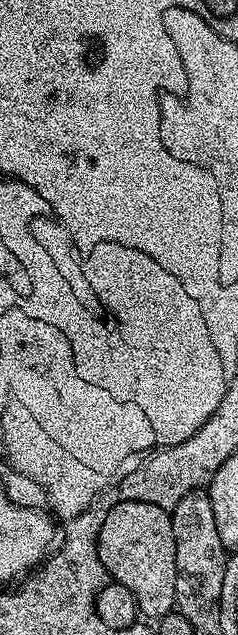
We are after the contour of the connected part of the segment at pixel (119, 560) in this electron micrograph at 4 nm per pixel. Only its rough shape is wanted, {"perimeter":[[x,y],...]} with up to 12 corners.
{"perimeter":[[120,501],[94,540],[143,616],[176,609],[167,508]]}

